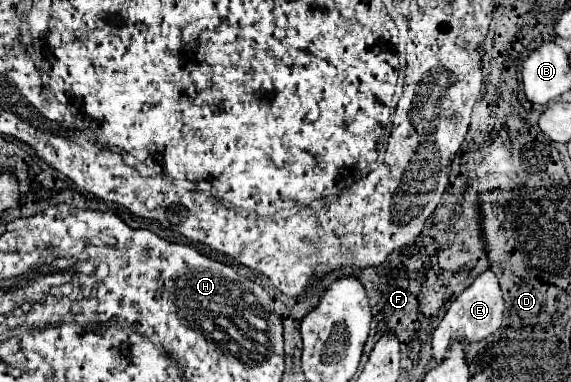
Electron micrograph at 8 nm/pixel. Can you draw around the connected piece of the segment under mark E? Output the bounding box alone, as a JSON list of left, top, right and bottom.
[432,270,504,362]

